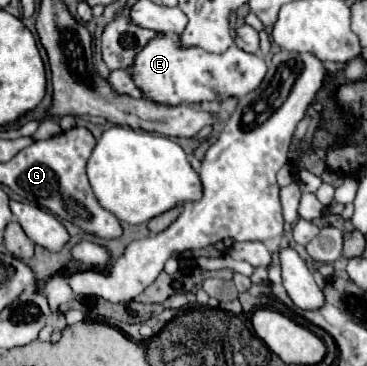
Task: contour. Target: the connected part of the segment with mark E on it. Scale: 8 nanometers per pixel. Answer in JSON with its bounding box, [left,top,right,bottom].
[127,34,265,106]

